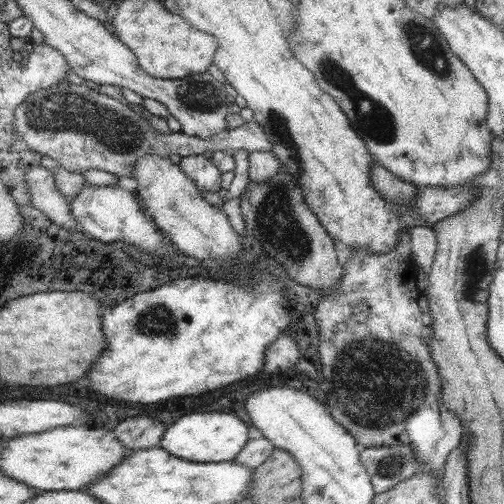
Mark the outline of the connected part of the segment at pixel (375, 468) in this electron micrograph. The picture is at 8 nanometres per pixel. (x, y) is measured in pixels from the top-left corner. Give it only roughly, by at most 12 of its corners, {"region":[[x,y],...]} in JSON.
{"region":[[409,444],[362,449],[379,494],[417,472]]}

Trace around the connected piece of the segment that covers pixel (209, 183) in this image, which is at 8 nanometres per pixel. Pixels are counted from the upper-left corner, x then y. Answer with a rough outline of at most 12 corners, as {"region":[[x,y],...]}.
{"region":[[203,155],[178,166],[200,191],[219,191],[219,170]]}

